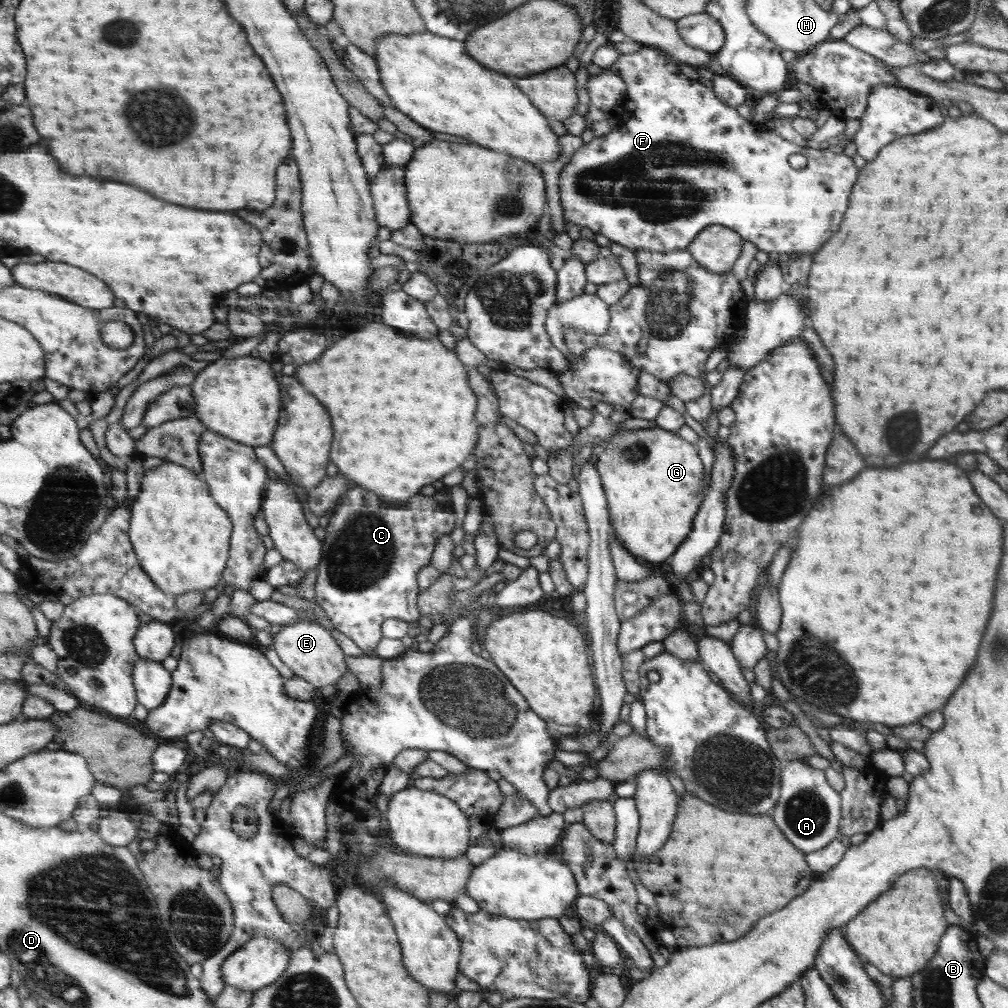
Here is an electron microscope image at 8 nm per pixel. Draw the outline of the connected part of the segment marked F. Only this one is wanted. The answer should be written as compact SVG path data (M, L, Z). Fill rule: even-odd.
M641 46L636 52L620 55L620 59L616 59L613 65L606 70L620 76L624 80L628 92L629 100L633 100L636 109L632 112L628 122L621 124L620 130L611 132L603 137L594 137L589 143L583 144L570 158L567 165L564 165L560 172L559 188L560 201L562 201L562 209L564 210L564 219L576 223L578 227L589 228L594 233L600 233L602 236L610 239L612 242L624 245L630 250L636 251L654 251L668 253L680 249L686 249L690 246L701 231L705 231L708 227L721 225L734 232L739 233L744 241L752 242L758 250L764 252L787 253L795 258L799 255L813 256L830 240L830 236L834 236L834 232L838 230L844 212L848 208L848 200L852 194L854 183L859 180L859 170L854 165L852 157L841 154L832 153L825 146L820 150L810 147L802 147L792 143L788 139L781 137L778 133L768 130L762 130L758 123L748 121L740 114L737 109L730 105L722 104L718 97L714 96L710 88L706 88L704 84L696 82L696 79L687 77L678 68L679 64L674 61L668 53L662 49L650 46ZM792 154L802 154L806 157L806 167L802 169L794 169L788 163L789 156Z

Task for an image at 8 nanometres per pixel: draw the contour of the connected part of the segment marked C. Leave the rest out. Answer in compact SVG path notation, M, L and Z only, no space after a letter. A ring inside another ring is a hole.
M354 488L346 496L340 496L324 530L326 535L322 542L322 558L314 585L315 602L332 622L332 629L351 638L365 654L376 651L383 637L381 624L387 618L404 620L414 629L420 618L418 571L430 564L436 542L452 530L454 512L438 506L433 496L418 494L406 503L388 503L382 502L374 492L368 492L366 488Z

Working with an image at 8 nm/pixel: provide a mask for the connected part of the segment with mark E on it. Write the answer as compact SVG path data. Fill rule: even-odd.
M297 622L282 626L273 638L273 645L280 660L294 672L294 675L304 678L316 689L335 684L347 671L345 654L332 638L330 629L318 623Z

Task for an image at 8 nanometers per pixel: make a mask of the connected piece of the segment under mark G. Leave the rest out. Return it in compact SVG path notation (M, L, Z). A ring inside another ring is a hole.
M656 427L623 430L613 434L595 453L594 463L603 483L610 515L611 534L642 563L666 561L691 534L694 516L704 500L704 466L692 443L672 431Z

